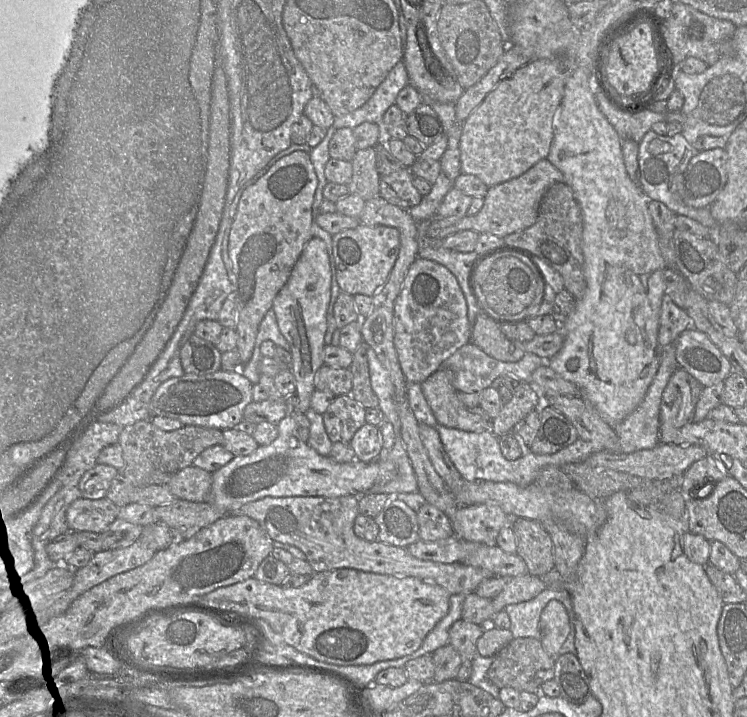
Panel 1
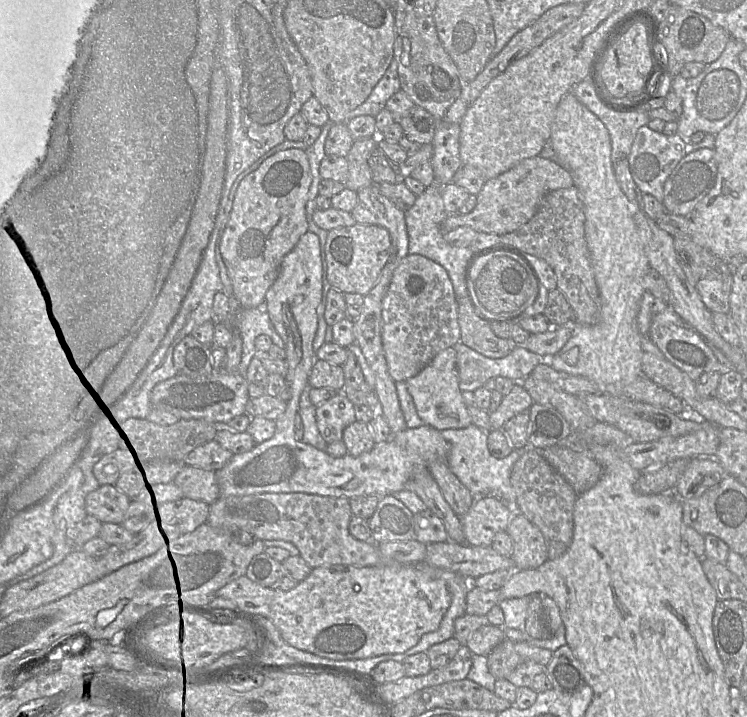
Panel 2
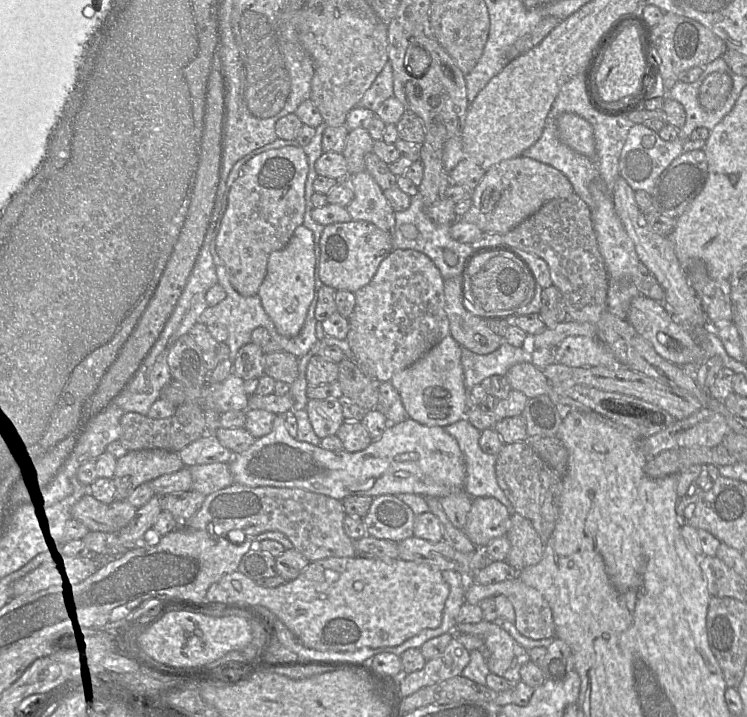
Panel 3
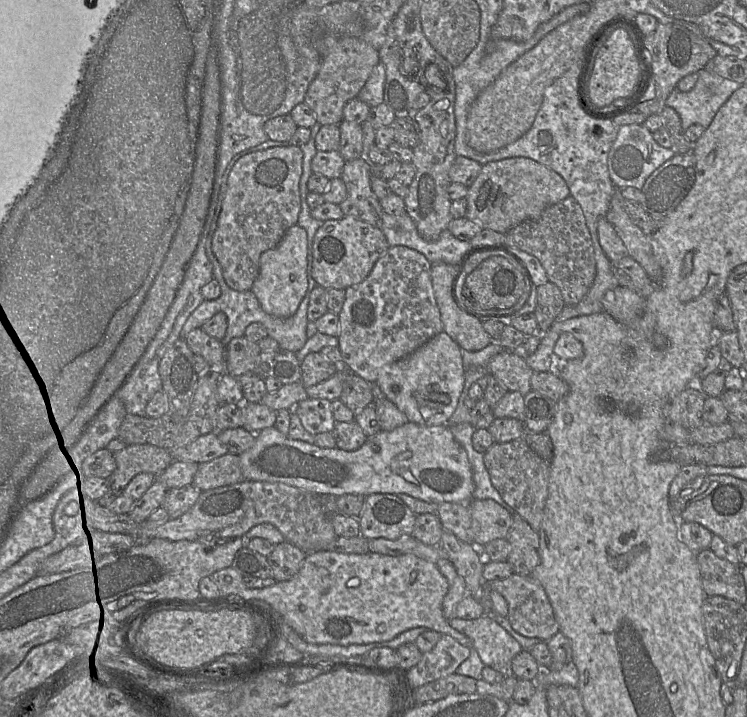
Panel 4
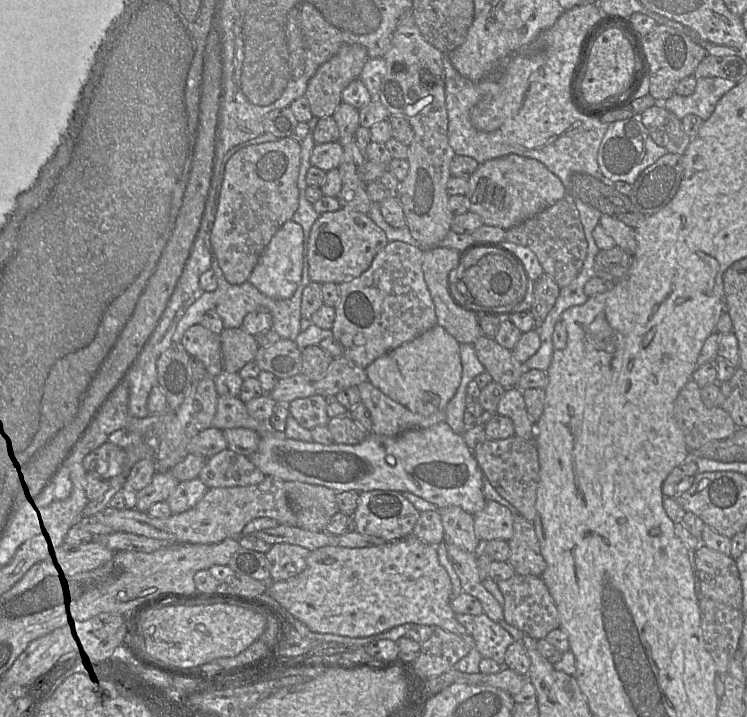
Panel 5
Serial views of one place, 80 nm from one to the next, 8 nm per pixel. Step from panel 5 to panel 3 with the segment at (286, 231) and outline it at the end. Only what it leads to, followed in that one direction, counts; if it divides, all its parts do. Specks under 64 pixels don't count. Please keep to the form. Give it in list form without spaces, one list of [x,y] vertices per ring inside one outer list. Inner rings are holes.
[[[303,225],[296,228],[285,248],[270,254],[266,276],[257,295],[277,331],[286,337],[295,337],[301,331],[310,304],[315,295],[314,235]]]

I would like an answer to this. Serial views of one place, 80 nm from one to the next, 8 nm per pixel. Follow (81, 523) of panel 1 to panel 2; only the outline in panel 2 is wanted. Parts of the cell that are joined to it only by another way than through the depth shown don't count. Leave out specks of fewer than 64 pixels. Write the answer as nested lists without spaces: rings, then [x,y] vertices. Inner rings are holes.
[[[115,485],[99,486],[86,496],[86,512],[102,523],[121,523],[131,499],[119,491]]]

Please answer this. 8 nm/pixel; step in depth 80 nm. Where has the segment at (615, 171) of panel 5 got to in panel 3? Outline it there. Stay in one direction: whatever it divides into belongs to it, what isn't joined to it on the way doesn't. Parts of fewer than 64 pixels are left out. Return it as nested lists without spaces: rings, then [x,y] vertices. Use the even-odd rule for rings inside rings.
[[[635,124],[628,133],[620,155],[619,175],[634,191],[642,190],[652,194],[661,173],[683,152],[683,142],[678,137],[674,141],[665,141],[643,124]]]

